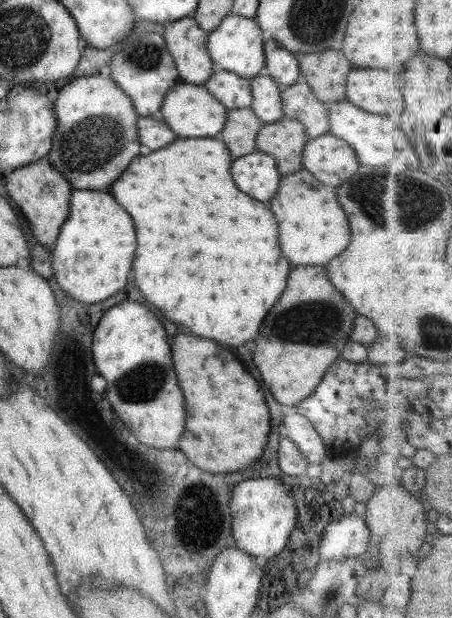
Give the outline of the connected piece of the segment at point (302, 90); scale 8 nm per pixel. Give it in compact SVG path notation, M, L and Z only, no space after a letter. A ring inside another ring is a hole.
M304 79L281 88L280 104L283 117L298 120L304 126L307 139L328 133L326 104L314 97Z

